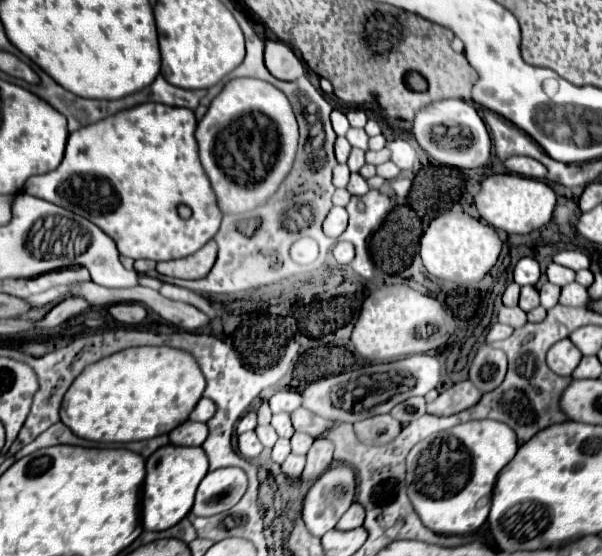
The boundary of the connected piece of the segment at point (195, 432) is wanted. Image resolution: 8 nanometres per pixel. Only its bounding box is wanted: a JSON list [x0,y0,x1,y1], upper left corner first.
[170,421,208,447]

